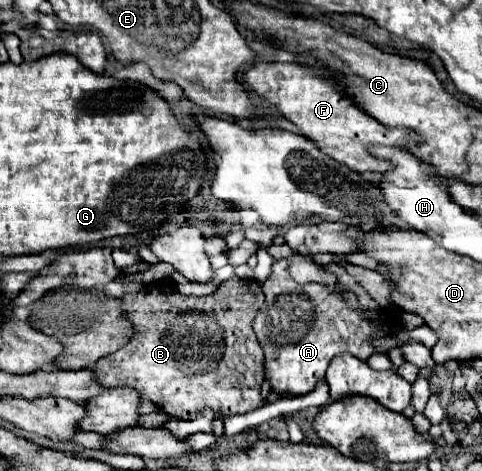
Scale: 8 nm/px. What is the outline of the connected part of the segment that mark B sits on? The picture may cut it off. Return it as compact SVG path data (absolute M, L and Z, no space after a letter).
M231 277L223 281L213 295L187 297L181 295L175 283L155 283L147 291L125 293L121 297L123 313L133 325L131 341L119 351L99 359L91 371L103 387L133 387L141 399L155 403L167 415L179 419L193 419L195 413L209 407L223 415L241 415L263 405L263 349L253 333L253 319L263 303L261 285L255 279Z

